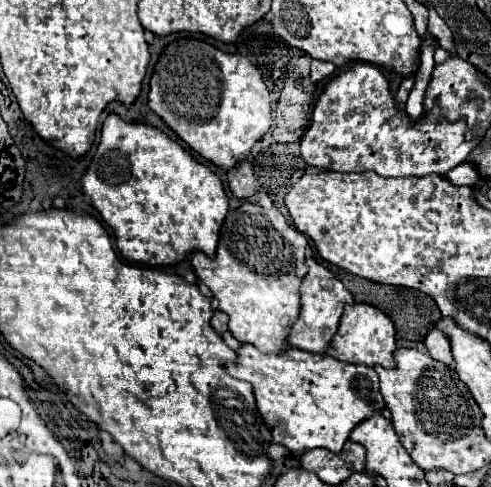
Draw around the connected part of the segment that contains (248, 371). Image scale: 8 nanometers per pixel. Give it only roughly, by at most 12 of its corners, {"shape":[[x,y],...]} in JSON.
{"shape":[[240,344],[272,442],[338,454],[384,408],[364,364]]}

